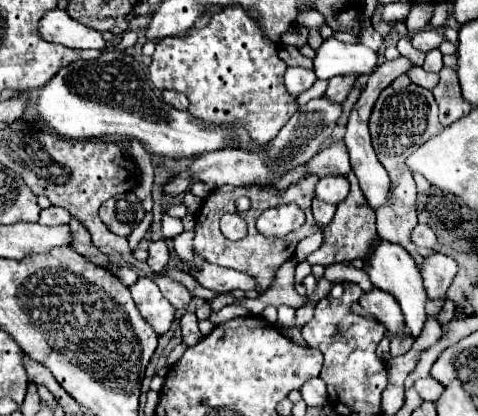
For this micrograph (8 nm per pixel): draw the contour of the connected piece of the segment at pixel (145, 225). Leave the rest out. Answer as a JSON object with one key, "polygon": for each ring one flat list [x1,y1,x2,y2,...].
{"polygon":[[152,212,145,213,143,220,134,228,131,235,127,238,132,252,136,250,138,242,145,237,145,234,152,223,152,218]]}

